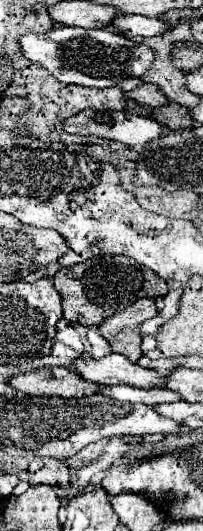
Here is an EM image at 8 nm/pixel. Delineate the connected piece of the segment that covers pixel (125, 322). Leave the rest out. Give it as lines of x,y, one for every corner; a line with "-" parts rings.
139,299
133,305
121,309
117,315
105,319
111,323
111,345
115,353
125,355
129,361
137,363
141,353
141,331
139,325
157,315
157,305
153,299

